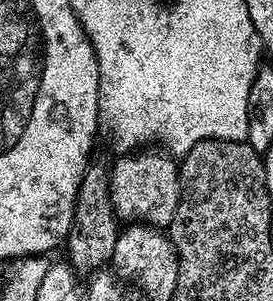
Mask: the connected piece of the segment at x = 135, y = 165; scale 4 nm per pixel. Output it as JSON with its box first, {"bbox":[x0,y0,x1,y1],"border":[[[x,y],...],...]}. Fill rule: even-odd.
{"bbox":[108,150,180,229],"border":[[[137,150],[115,158],[117,160],[108,172],[108,182],[116,216],[124,222],[151,224],[153,228],[167,229],[180,201],[180,170],[177,161],[160,150]]]}

